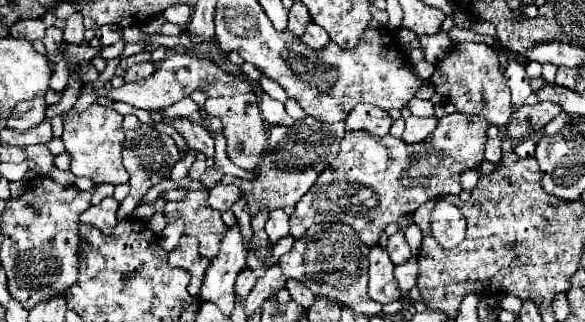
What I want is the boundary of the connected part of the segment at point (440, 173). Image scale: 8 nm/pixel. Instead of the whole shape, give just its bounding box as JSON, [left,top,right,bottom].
[289,112,487,248]

